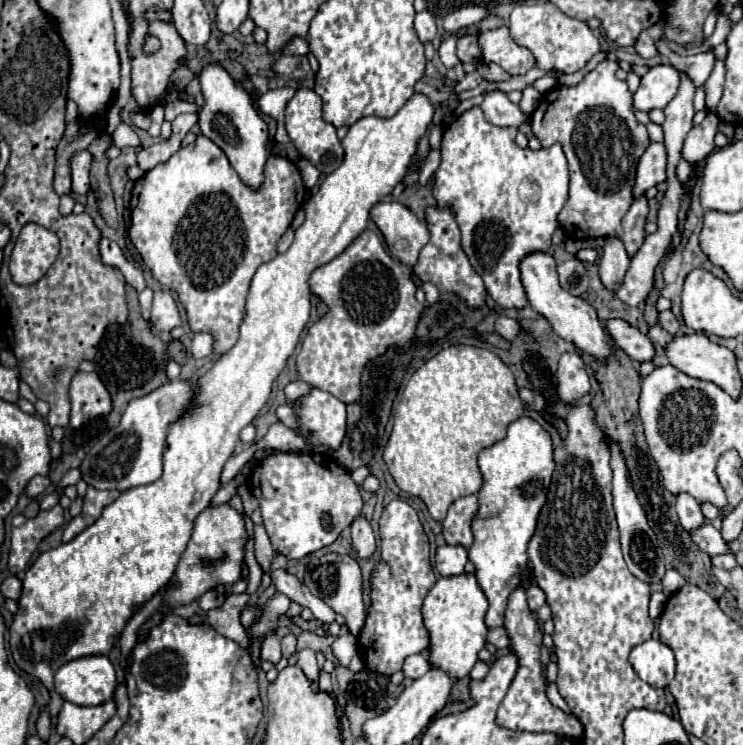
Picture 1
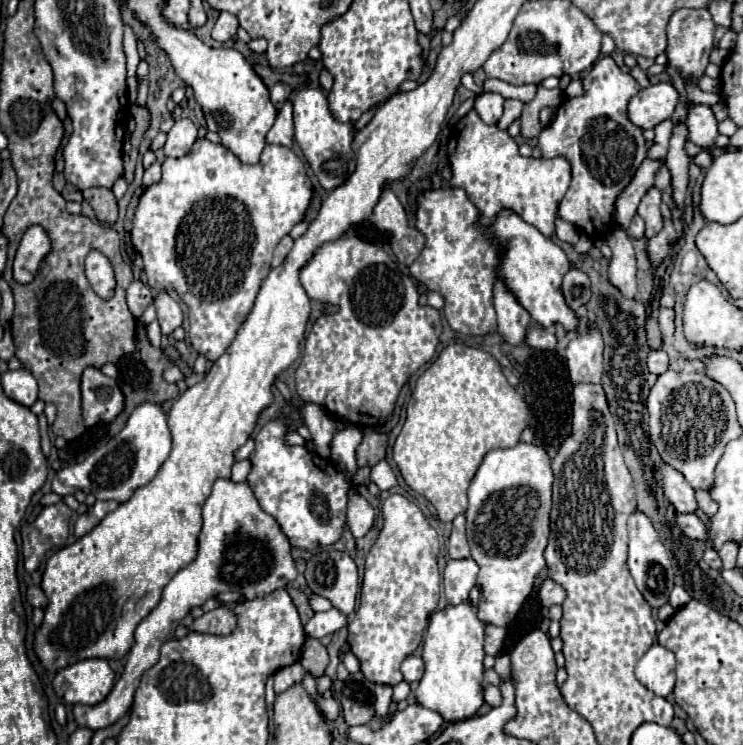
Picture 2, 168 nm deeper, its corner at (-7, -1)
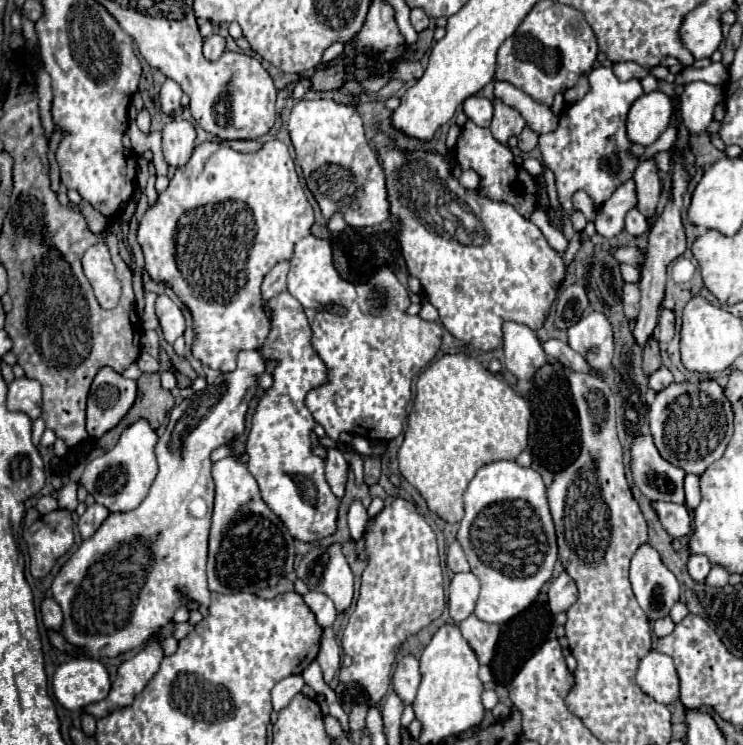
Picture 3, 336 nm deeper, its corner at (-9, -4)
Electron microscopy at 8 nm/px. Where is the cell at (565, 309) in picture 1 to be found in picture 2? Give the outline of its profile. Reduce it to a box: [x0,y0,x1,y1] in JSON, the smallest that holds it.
[410,188,580,336]

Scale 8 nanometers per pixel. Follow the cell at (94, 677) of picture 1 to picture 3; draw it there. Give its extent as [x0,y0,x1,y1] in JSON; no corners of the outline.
[52,657,110,709]

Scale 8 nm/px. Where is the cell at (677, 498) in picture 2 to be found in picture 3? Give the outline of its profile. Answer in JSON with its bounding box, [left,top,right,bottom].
[630,435,684,503]

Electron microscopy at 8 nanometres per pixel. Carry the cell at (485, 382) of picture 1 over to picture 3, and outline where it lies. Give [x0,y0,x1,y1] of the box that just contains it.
[397,353,530,523]

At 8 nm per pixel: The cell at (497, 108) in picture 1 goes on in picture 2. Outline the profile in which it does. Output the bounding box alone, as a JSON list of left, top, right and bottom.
[474,92,504,124]

